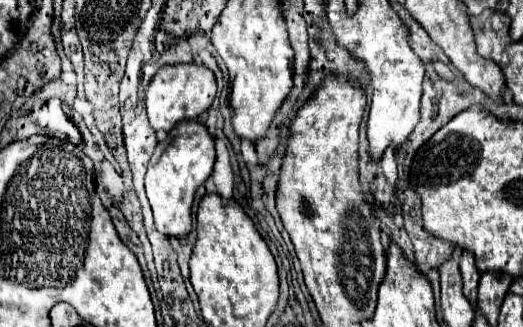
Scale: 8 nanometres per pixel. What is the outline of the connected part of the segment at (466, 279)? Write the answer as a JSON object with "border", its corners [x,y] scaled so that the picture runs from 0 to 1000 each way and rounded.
{"border":[[[885,771],[878,801],[881,838],[885,838],[885,899],[901,930],[912,930],[912,875],[916,875],[916,826],[904,801],[904,771]]]}

